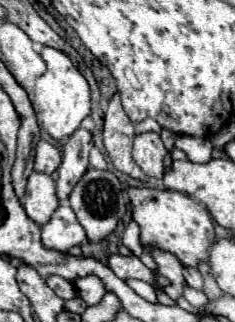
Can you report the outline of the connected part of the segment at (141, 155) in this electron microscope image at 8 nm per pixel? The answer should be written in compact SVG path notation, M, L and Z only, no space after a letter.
M146 132L146 134L138 134L134 138L134 162L142 168L142 172L146 176L152 178L162 178L164 176L164 166L162 160L166 156L166 148L160 140L158 134L154 132Z

